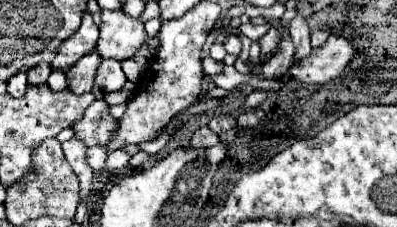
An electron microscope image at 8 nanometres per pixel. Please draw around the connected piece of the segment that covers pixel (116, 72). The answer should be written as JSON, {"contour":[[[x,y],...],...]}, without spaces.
{"contour":[[[102,60],[98,72],[96,72],[96,82],[92,88],[92,94],[96,98],[104,98],[108,92],[120,90],[126,84],[126,74],[122,72],[122,66],[118,60]]]}

